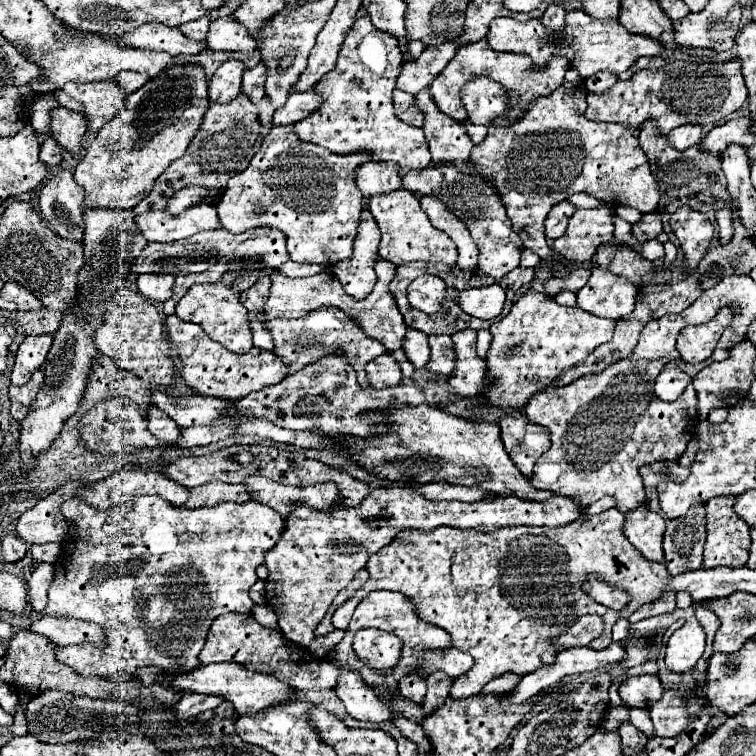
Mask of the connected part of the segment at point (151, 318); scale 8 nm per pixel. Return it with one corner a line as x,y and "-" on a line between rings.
125,288
109,302
105,322
95,332
95,344
105,356
113,358
119,368
133,372
141,380
153,386
173,384
175,368
169,338
165,334
165,314
155,302
149,302
141,292

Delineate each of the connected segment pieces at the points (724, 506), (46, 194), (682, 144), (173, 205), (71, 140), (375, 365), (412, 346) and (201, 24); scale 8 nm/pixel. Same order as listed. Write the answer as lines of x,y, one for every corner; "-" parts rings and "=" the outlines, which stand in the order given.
719,496
719,498
709,498
705,502
707,508
707,516
705,516
707,540
705,540
705,558
703,558
705,568
717,568
717,566
741,568
747,564
749,546
751,546
749,524
737,516
733,504
735,504
735,496
=
61,170
39,192
39,208
49,222
49,228
61,238
79,240
83,232
81,188
75,184
69,170
=
693,124
679,126
677,130
673,130
673,132
667,134
667,140
671,142
671,146
673,146
675,150
687,150
687,148
699,144
701,138
703,138
701,126
693,126
=
185,186
181,190
177,190
171,198
169,198
169,204
165,206
165,210
169,214
181,214
185,212
187,208
195,206
195,204
211,204
211,198
209,198
209,190
205,190
203,186
=
59,106
51,112
51,130
61,148
67,148
71,154
79,154
83,148
83,136
87,132
87,118
=
391,354
377,356
369,362
367,374
369,374
369,384
373,388
389,388
401,382
401,368
=
409,328
405,334
405,342
403,342
403,350
407,354
407,358
415,364
415,368
423,368
429,362
429,342
427,342
427,334
415,328
=
209,18
191,20
191,22
185,22
185,24
179,26
179,30
181,30
187,38
193,38
193,40
197,40
197,42
205,42
207,28
209,28

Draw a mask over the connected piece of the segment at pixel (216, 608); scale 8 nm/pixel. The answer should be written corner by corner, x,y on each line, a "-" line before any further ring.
73,496
73,498
69,498
61,504
61,514
65,516
68,523
68,531
61,543
61,556
55,562
55,578
49,586
49,602
43,610
43,614
73,616
73,618
95,622
95,624
105,628
105,636
107,636
107,646
105,648
95,648
95,646
63,646
63,648
59,648
57,658
63,664
71,666
73,670
77,670
81,676
115,676
117,672
123,670
123,664
127,660
135,661
137,667
140,664
155,664
155,666
165,668
167,672
173,672
173,674
195,670
201,664
197,656
199,656
199,652
205,644
205,638
207,638
207,632
209,632
209,626
211,626
213,618
219,616
219,614
225,614
225,612
251,612
253,600
249,598
249,588
259,580
257,578
257,568
265,562
265,554
275,546
275,542
279,540
281,530
283,530
281,514
277,514
273,508
269,508
265,504
259,504
259,502
253,502
253,500
249,500
245,504
223,502
223,504
213,506
213,508
185,510
185,508
175,508
175,506
171,506
169,502
165,502
163,498
157,498
157,496
137,496
137,498
131,498
125,504
113,506
109,510
97,510
97,508
89,506
83,498

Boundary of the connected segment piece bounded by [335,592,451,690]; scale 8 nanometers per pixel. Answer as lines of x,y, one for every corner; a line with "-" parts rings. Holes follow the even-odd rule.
373,592
373,594
367,594
359,606
355,608
353,612
353,618
351,618
351,624
345,632
345,638
335,646
337,650
337,658
345,658
345,666
351,668
351,670
359,670
359,674
369,680
369,684
377,684
381,690
385,688
397,688
397,682
411,674
413,668
415,668
415,656
423,650
423,648
449,648
451,646
451,638
445,630
433,626
433,624
427,624
419,618
419,614
415,612
415,604
411,602
411,598
407,598
405,594
401,592
-
361,628
379,628
379,630
385,630
389,634
395,634
403,640
403,650
401,650
401,658
397,662
397,666
393,668
393,672
389,672
387,676
383,676
381,672
377,670
371,670
371,668
361,668
361,658
353,652
353,636
357,630

